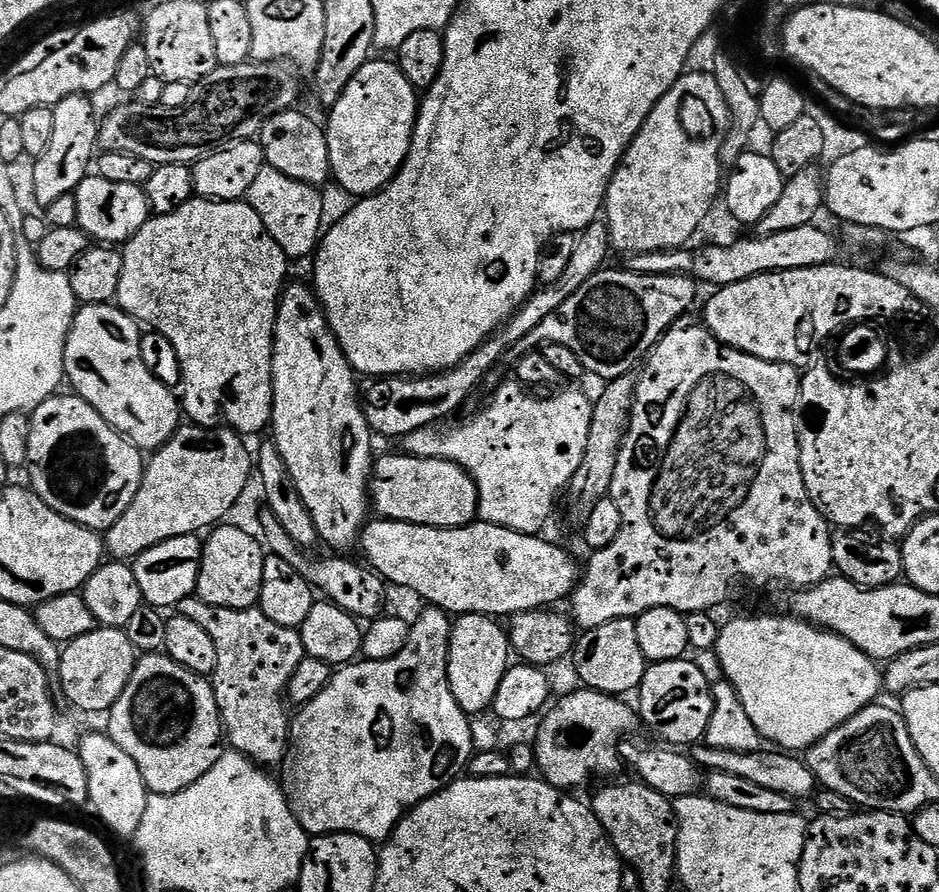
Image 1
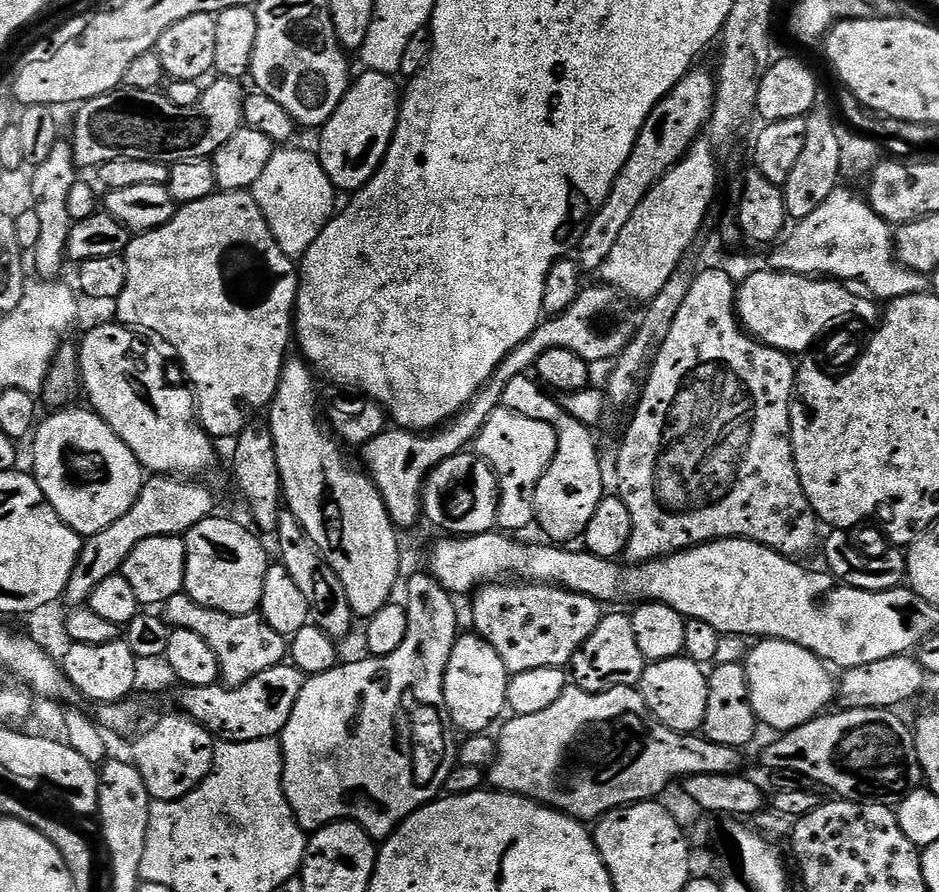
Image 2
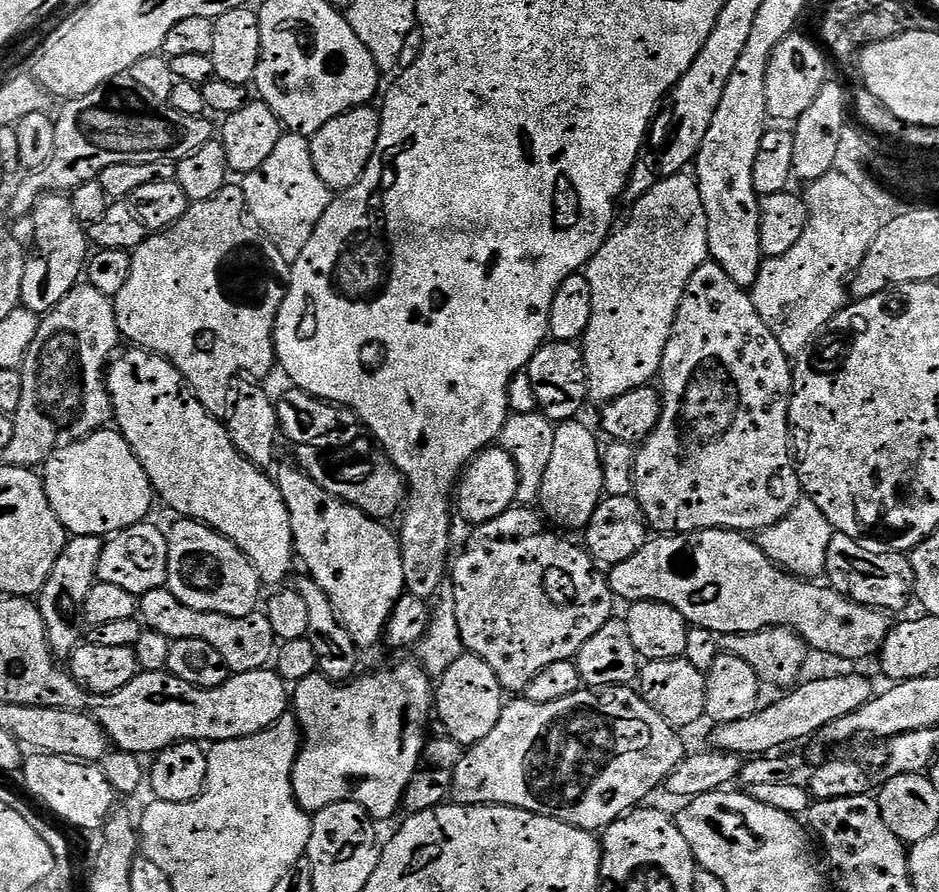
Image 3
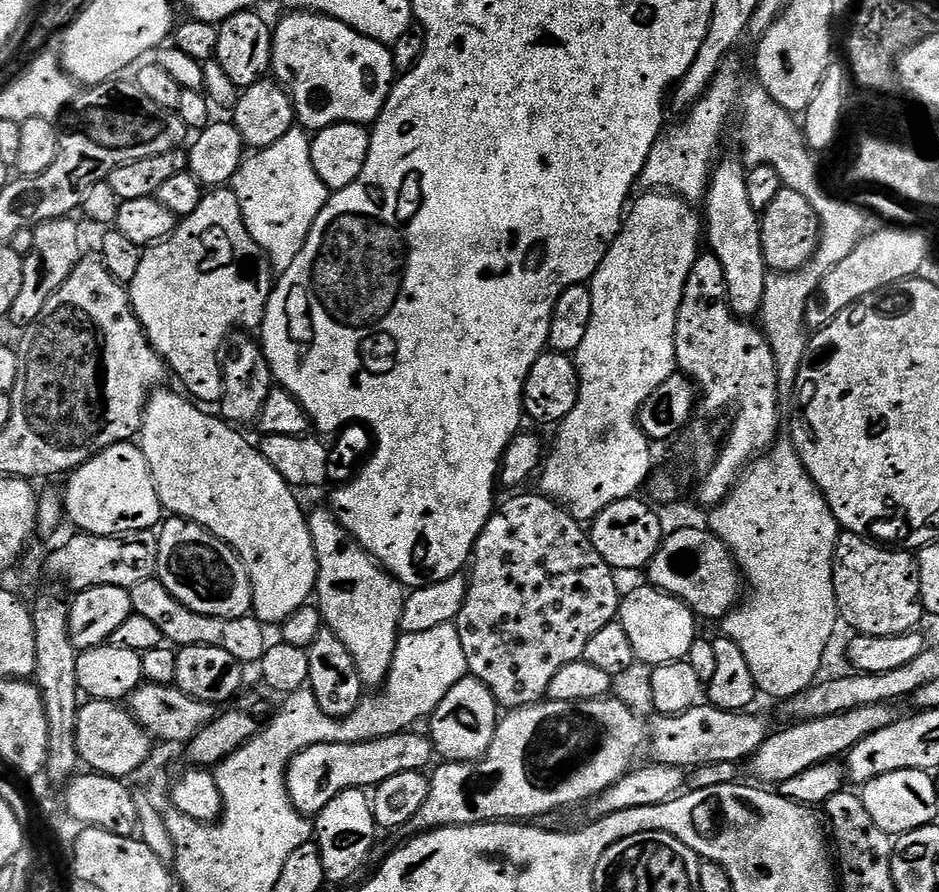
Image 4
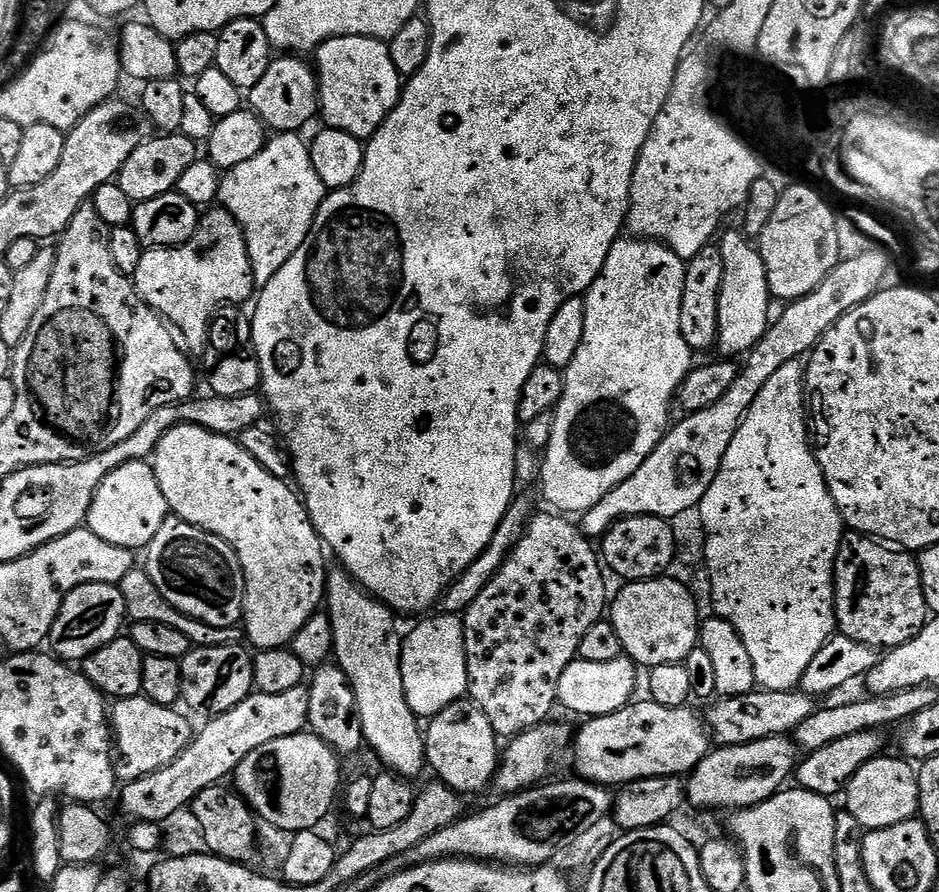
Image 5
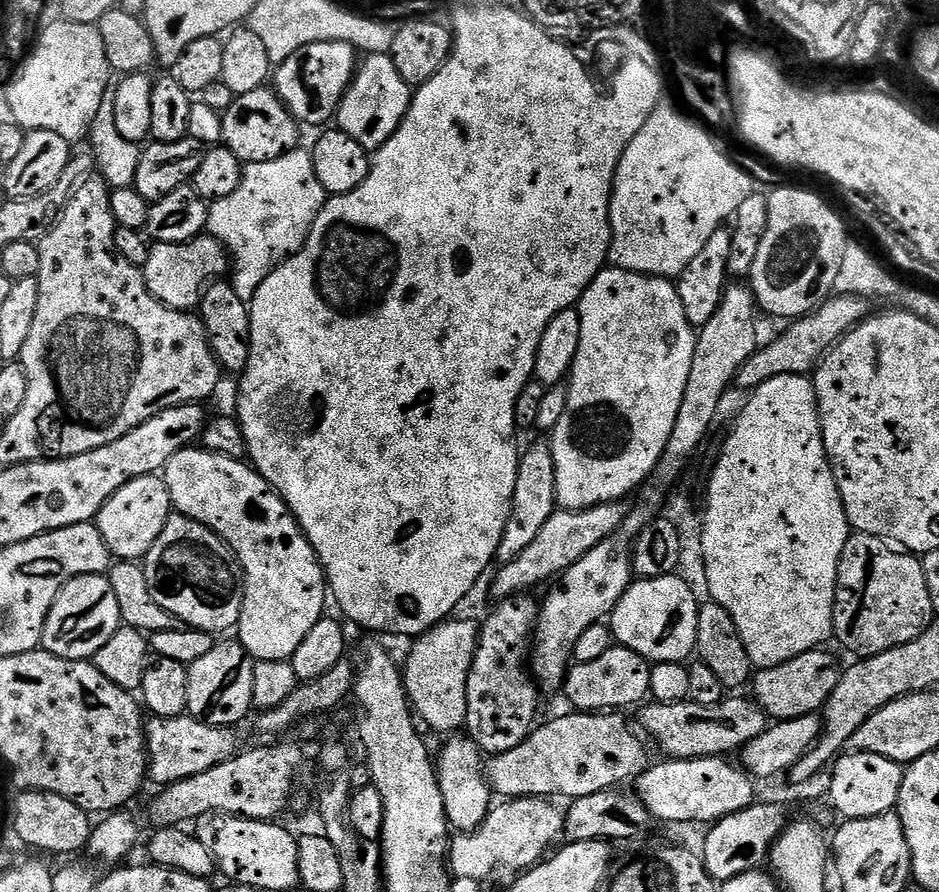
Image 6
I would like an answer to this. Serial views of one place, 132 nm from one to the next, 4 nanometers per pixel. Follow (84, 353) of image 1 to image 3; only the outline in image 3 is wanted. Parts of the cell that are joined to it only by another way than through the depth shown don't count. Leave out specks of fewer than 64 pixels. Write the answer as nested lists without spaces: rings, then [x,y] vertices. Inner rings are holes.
[[[143,350],[128,351],[132,352],[117,355],[111,361],[106,373],[108,392],[112,396],[115,427],[142,462],[153,493],[159,499],[161,496],[177,512],[177,517],[198,520],[232,540],[238,550],[248,555],[265,585],[283,585],[283,580],[292,572],[292,560],[297,559],[297,554],[290,510],[286,510],[279,483],[236,449],[227,427],[204,409],[185,382],[184,375],[166,357]]]

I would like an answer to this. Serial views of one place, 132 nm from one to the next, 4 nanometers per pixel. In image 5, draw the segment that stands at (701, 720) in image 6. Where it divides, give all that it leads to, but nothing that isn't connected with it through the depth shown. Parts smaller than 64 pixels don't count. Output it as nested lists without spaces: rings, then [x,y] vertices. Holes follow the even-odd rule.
[[[754,690],[750,694],[717,699],[707,705],[706,727],[717,745],[749,744],[771,736],[788,736],[795,733],[806,718],[817,712],[818,700],[799,690],[766,692]]]

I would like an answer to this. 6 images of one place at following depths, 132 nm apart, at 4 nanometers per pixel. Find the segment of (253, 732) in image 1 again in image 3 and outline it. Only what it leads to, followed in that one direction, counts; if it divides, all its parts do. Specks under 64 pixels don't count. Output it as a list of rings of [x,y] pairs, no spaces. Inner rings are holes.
[[[167,586],[139,597],[138,616],[147,631],[166,634],[170,641],[198,638],[202,642],[210,642],[210,646],[226,658],[226,666],[232,674],[269,667],[278,648],[274,626],[270,626],[270,618],[263,611],[234,618],[217,612],[194,610],[194,606],[186,606],[186,602],[178,599]]]

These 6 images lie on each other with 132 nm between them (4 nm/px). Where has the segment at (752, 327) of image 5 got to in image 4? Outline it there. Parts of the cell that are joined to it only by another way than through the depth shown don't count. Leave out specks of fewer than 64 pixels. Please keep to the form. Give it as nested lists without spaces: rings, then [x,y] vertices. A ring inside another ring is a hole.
[[[721,159],[715,165],[708,186],[706,205],[706,244],[711,255],[722,262],[726,274],[728,305],[741,318],[752,318],[762,306],[762,294],[766,294],[766,278],[770,274],[768,263],[764,260],[762,238],[760,237],[761,217],[750,206],[750,197],[746,194],[746,168],[739,159]]]

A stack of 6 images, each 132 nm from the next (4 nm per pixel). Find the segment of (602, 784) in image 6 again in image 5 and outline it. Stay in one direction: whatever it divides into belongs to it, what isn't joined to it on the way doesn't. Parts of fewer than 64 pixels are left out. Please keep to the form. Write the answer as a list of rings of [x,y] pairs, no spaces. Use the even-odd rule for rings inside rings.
[[[651,698],[637,699],[622,710],[605,716],[593,716],[574,736],[574,768],[575,775],[590,784],[605,786],[623,786],[633,784],[635,780],[649,780],[659,776],[687,777],[696,771],[698,762],[706,758],[710,751],[710,733],[705,721],[691,712],[691,707],[671,708],[658,706]]]

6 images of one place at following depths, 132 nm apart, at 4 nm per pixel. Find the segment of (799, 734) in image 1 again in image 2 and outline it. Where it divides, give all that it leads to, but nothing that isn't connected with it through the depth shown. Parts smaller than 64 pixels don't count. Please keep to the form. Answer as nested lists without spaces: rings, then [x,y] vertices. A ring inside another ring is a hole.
[[[765,640],[747,649],[746,659],[743,661],[750,690],[750,702],[757,721],[768,728],[777,728],[777,733],[783,734],[810,722],[815,716],[821,715],[829,707],[828,703],[835,701],[838,696],[838,684],[830,673],[829,665],[820,660],[810,650],[802,646],[794,646],[785,640]]]

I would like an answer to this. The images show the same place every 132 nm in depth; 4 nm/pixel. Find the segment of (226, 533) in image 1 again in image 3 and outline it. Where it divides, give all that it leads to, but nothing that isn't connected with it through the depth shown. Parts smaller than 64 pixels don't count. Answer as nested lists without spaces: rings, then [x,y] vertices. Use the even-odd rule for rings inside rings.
[[[180,518],[175,521],[177,524],[167,529],[168,538],[168,582],[167,587],[186,606],[194,606],[194,610],[203,612],[217,612],[226,614],[234,618],[242,618],[250,613],[257,611],[260,600],[260,588],[262,581],[258,570],[250,562],[250,558],[238,546],[234,546],[232,540],[228,540],[221,534],[215,532],[207,524],[202,524],[198,520]]]

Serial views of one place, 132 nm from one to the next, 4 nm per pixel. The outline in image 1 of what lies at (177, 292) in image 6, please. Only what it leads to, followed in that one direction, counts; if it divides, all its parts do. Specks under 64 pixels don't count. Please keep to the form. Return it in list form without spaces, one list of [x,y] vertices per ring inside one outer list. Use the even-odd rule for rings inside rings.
[[[193,198],[186,202],[186,206],[178,206],[174,214],[165,216],[153,215],[134,234],[134,238],[123,245],[122,255],[122,282],[118,282],[118,294],[115,303],[123,308],[133,320],[141,325],[153,328],[161,332],[168,339],[176,360],[180,363],[180,376],[184,379],[184,396],[182,392],[182,412],[188,416],[193,425],[201,428],[231,428],[233,432],[240,433],[241,437],[249,438],[255,432],[260,432],[269,427],[272,422],[272,343],[274,342],[274,330],[276,329],[276,310],[278,301],[286,287],[288,276],[288,264],[290,258],[280,249],[278,242],[270,238],[266,226],[262,226],[262,218],[244,200],[201,200]]]

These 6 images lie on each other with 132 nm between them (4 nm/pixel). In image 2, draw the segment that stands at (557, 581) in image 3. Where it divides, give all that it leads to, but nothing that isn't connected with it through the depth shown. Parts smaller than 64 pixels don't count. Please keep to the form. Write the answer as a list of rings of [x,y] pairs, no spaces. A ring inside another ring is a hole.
[[[493,582],[481,587],[472,598],[475,635],[498,650],[498,658],[502,658],[510,674],[542,670],[542,666],[571,665],[574,654],[594,634],[602,615],[599,600],[557,588],[555,584]]]

